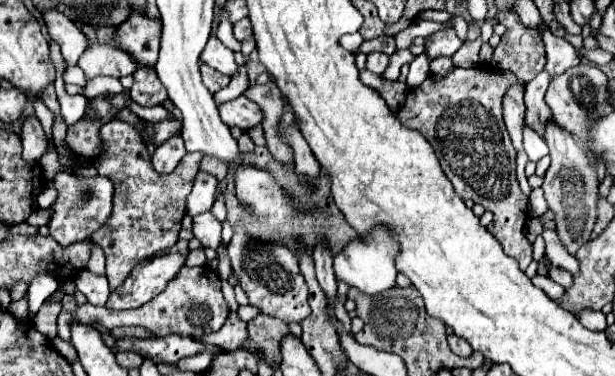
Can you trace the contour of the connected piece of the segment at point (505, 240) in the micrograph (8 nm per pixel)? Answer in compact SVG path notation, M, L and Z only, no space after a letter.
M457 67L445 77L429 75L419 87L409 89L405 105L395 117L407 129L419 131L433 145L447 179L461 199L473 199L493 213L487 231L497 237L503 251L525 271L533 261L531 243L525 237L529 207L527 195L519 189L515 169L505 169L503 161L503 143L507 143L507 129L501 115L503 91L507 91L507 83L495 83L487 75L487 67Z

